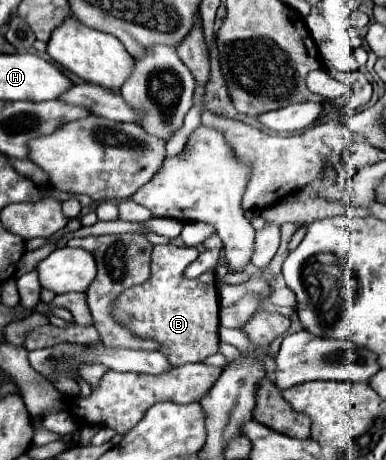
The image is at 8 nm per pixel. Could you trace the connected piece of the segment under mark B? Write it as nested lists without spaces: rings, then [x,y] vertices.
[[[157,244],[153,248],[153,274],[145,284],[125,290],[115,304],[115,318],[121,320],[143,338],[165,344],[163,354],[173,366],[203,362],[215,354],[219,346],[219,294],[213,272],[195,280],[183,276],[183,270],[199,256],[197,248],[177,248],[173,244]]]

